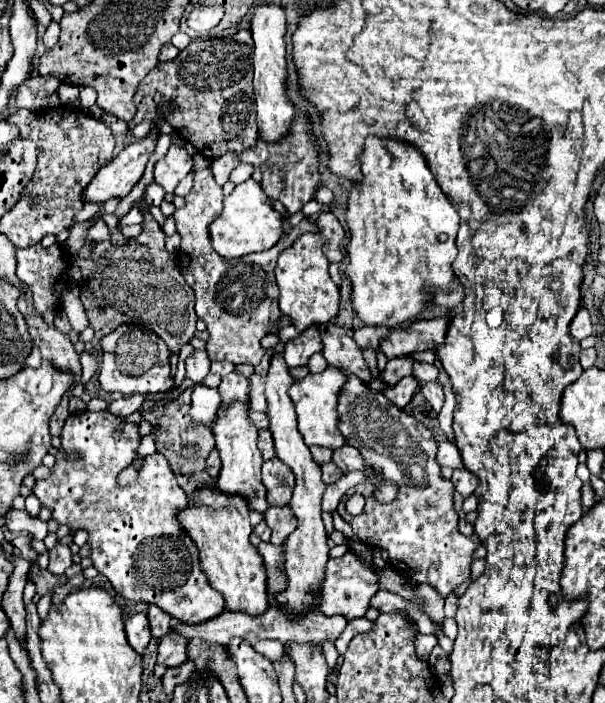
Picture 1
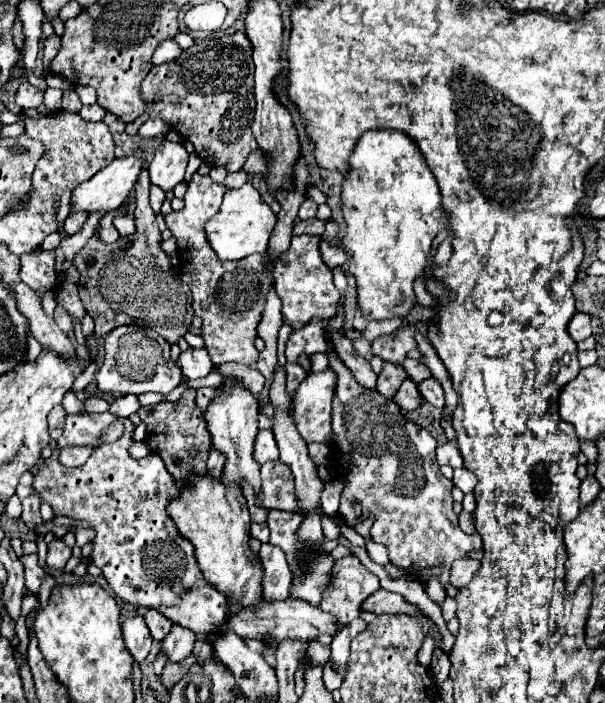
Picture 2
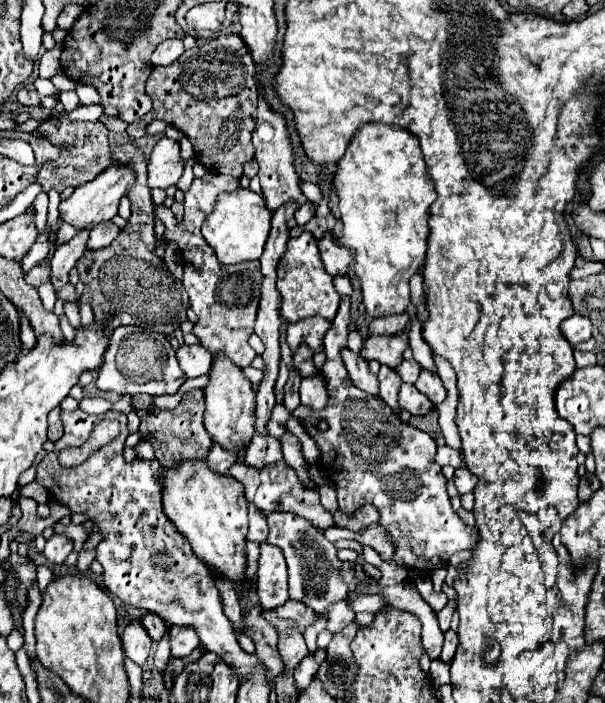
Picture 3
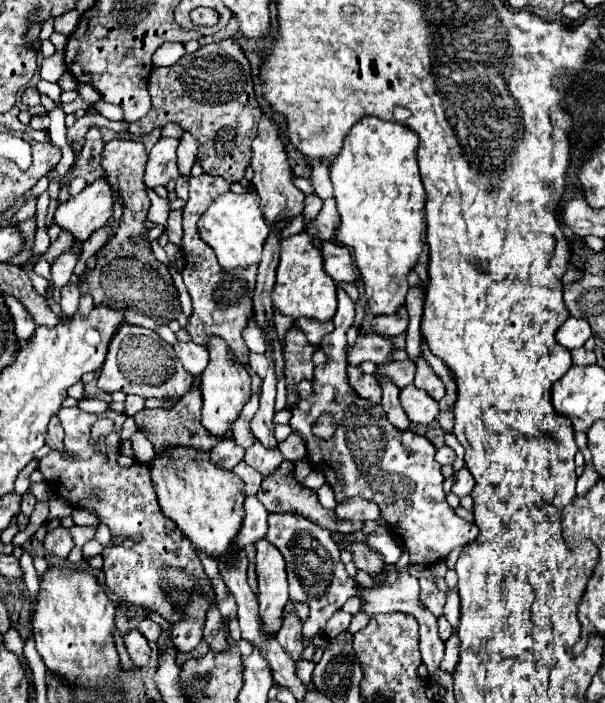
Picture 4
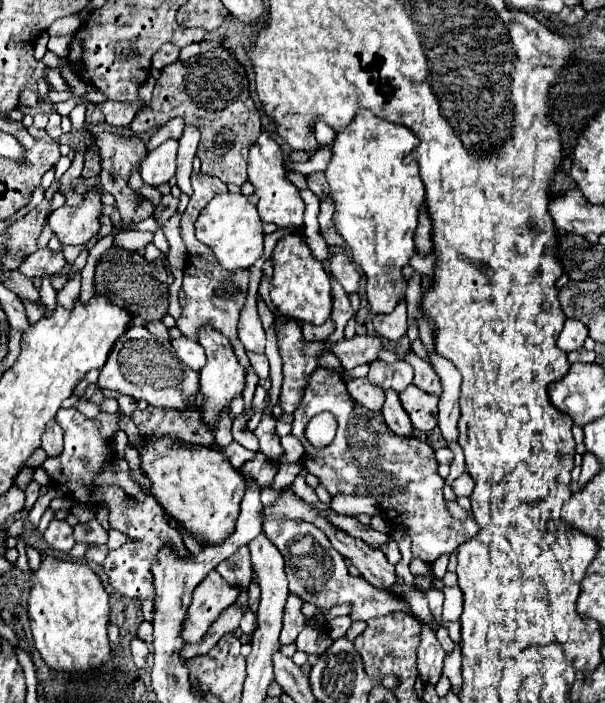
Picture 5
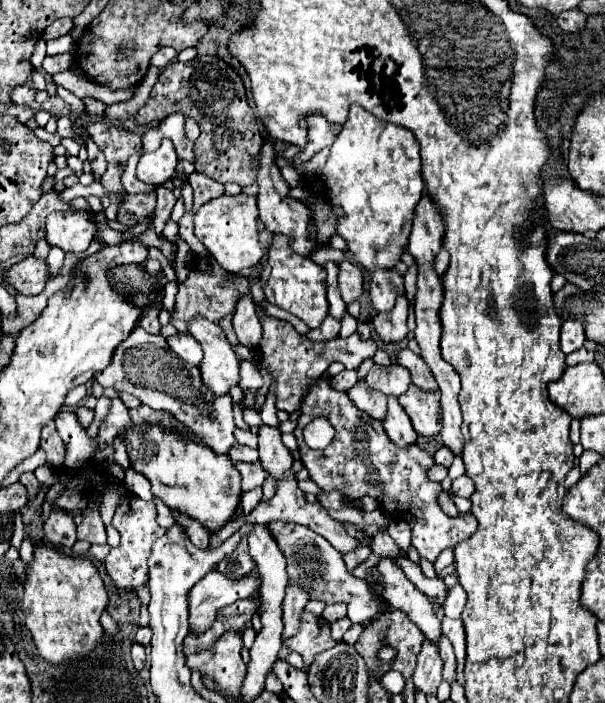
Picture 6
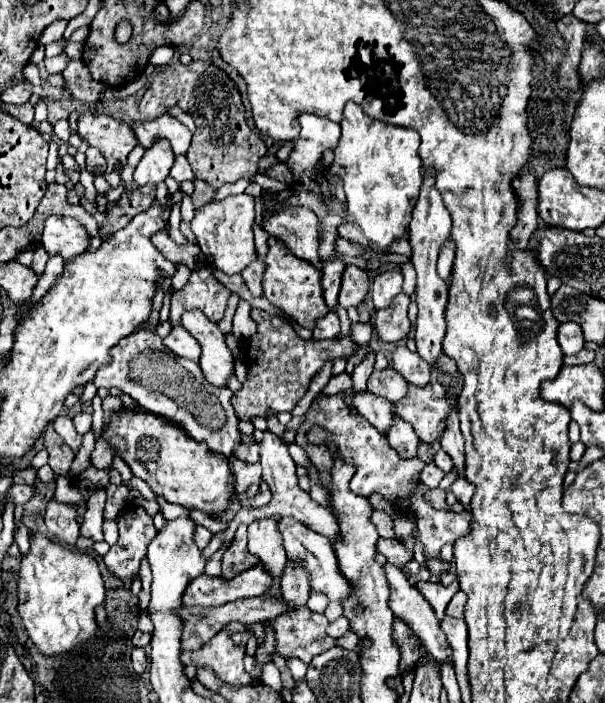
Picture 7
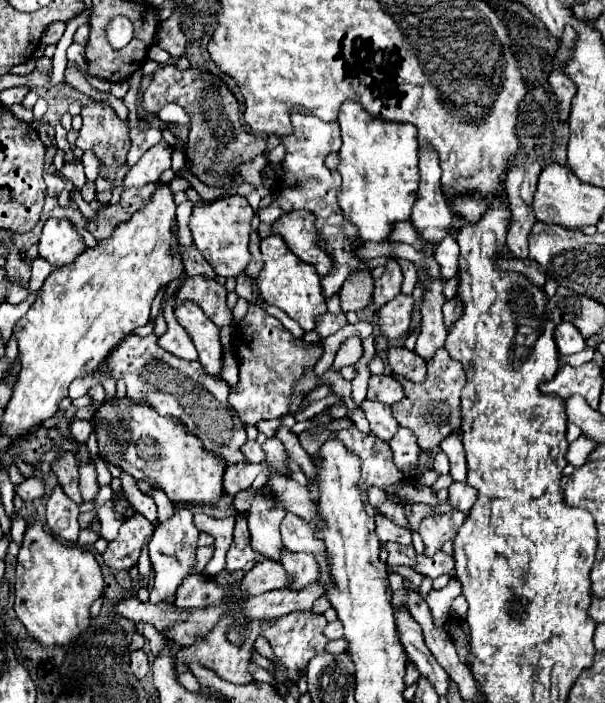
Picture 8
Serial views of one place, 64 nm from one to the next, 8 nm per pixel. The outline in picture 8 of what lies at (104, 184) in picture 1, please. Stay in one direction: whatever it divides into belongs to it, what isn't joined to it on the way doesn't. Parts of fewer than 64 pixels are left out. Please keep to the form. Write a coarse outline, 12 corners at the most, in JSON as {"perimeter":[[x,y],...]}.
{"perimeter":[[48,218],[38,256],[72,264],[86,250],[66,218]]}

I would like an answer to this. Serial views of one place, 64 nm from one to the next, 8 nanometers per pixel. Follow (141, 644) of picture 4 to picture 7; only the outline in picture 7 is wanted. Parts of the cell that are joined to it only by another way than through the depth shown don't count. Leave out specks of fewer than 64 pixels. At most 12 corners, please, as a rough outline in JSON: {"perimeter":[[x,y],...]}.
{"perimeter":[[144,648],[132,650],[132,668],[136,674],[146,672],[148,656]]}

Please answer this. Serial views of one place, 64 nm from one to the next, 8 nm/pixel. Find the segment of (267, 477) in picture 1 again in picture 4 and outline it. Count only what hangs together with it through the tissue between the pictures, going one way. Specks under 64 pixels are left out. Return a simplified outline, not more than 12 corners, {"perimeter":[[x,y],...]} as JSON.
{"perimeter":[[282,462],[262,480],[268,512],[296,512],[322,528],[354,534],[364,522],[324,510],[316,492],[298,484]]}

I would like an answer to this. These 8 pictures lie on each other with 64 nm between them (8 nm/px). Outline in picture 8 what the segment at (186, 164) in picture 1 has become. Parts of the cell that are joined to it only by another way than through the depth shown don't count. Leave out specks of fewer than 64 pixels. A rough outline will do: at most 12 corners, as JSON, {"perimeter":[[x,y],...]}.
{"perimeter":[[166,142],[152,146],[126,174],[124,189],[158,182],[170,168]]}

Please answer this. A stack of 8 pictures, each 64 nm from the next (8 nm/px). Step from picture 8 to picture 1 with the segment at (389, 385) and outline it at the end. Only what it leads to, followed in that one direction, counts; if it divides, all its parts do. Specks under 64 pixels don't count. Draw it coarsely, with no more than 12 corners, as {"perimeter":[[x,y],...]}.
{"perimeter":[[414,362],[412,376],[420,384],[438,378],[428,362]]}

